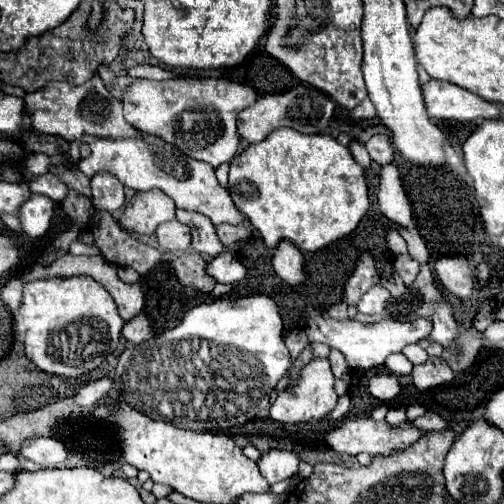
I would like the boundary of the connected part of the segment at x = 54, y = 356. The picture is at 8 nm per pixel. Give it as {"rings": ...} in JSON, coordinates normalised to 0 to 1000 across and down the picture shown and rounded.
{"rings":[[[175,548],[56,560],[32,619],[32,663],[44,671],[52,710],[83,738],[131,750],[159,750],[226,702],[242,647],[222,587]]]}

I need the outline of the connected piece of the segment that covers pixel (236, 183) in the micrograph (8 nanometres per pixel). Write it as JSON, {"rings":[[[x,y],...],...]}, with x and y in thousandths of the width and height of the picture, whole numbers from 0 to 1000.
{"rings":[[[556,254],[528,270],[512,286],[496,286],[480,306],[456,321],[452,381],[468,413],[500,440],[500,448],[520,464],[528,488],[548,492],[552,480],[571,476],[603,500],[627,500],[655,480],[690,468],[718,429],[726,425],[730,369],[722,357],[718,329],[698,313],[694,298],[671,286],[647,266],[599,266],[579,254]]]}

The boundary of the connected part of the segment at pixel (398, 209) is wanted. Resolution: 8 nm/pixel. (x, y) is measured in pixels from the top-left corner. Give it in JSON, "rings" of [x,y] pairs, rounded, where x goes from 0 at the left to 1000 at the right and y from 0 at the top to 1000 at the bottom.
{"rings":[[[782,325],[758,329],[754,341],[754,369],[750,369],[750,409],[754,421],[782,444],[794,448],[817,448],[821,427],[813,397],[802,381],[794,341]]]}

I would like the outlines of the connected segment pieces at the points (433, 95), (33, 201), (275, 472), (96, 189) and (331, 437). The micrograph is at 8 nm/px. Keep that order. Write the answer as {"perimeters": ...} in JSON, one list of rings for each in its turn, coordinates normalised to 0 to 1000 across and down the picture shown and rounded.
{"perimeters":[[[[853,159],[837,171],[841,202],[857,234],[885,234],[909,242],[937,242],[952,234],[992,234],[988,210],[980,202],[956,198],[952,190],[889,167]]],[[[63,385],[56,401],[40,413],[40,440],[56,468],[79,472],[99,452],[99,437],[107,425],[107,401],[95,389]]],[[[528,893],[508,917],[516,940],[532,952],[532,960],[548,960],[563,948],[591,940],[591,921],[591,893]]],[[[194,341],[179,353],[179,361],[183,361],[187,409],[222,421],[246,405],[246,369],[218,341]]],[[[690,829],[690,837],[679,841],[675,849],[663,849],[655,857],[647,857],[643,861],[643,877],[659,893],[667,893],[675,901],[698,901],[698,905],[706,905],[714,897],[726,897],[726,901],[742,905],[742,901],[770,901],[770,897],[778,897],[786,889],[806,889],[813,877],[825,877],[837,861],[841,861],[837,853],[821,849],[810,837],[802,837],[794,845],[774,845],[766,833],[746,837],[738,829]]]]}

